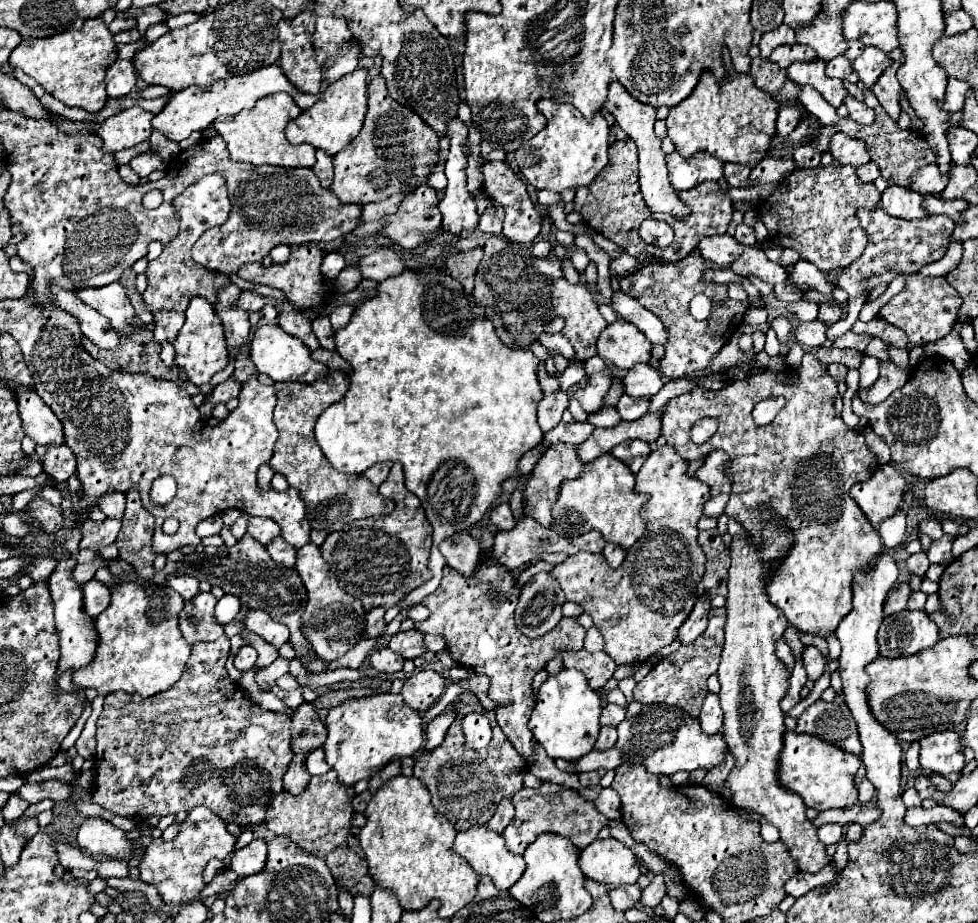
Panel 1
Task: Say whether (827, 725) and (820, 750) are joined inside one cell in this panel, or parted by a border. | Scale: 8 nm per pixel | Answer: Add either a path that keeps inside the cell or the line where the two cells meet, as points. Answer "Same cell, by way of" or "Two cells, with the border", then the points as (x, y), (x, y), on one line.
Two cells, with the border (795, 730), (797, 733), (816, 735), (819, 739), (828, 741), (835, 745), (835, 747), (843, 749), (843, 751), (860, 756)

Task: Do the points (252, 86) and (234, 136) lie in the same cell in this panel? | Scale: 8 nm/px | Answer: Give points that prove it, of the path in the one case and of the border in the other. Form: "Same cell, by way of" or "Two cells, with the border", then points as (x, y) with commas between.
Two cells, with the border (212, 126), (213, 121), (216, 121), (218, 118), (234, 117), (241, 111), (251, 110), (261, 99), (280, 92), (289, 94), (302, 110)

